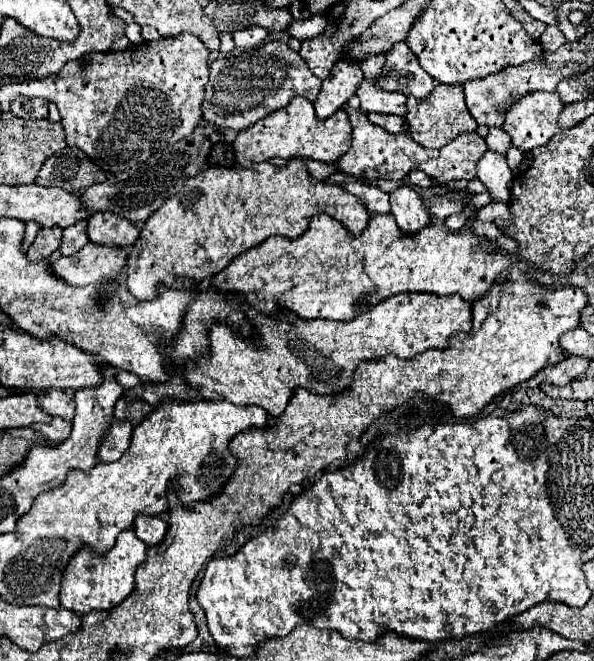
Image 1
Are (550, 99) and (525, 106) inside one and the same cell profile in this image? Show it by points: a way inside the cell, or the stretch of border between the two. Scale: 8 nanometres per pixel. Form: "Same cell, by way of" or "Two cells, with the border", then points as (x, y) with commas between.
Same cell, by way of (527, 106)

